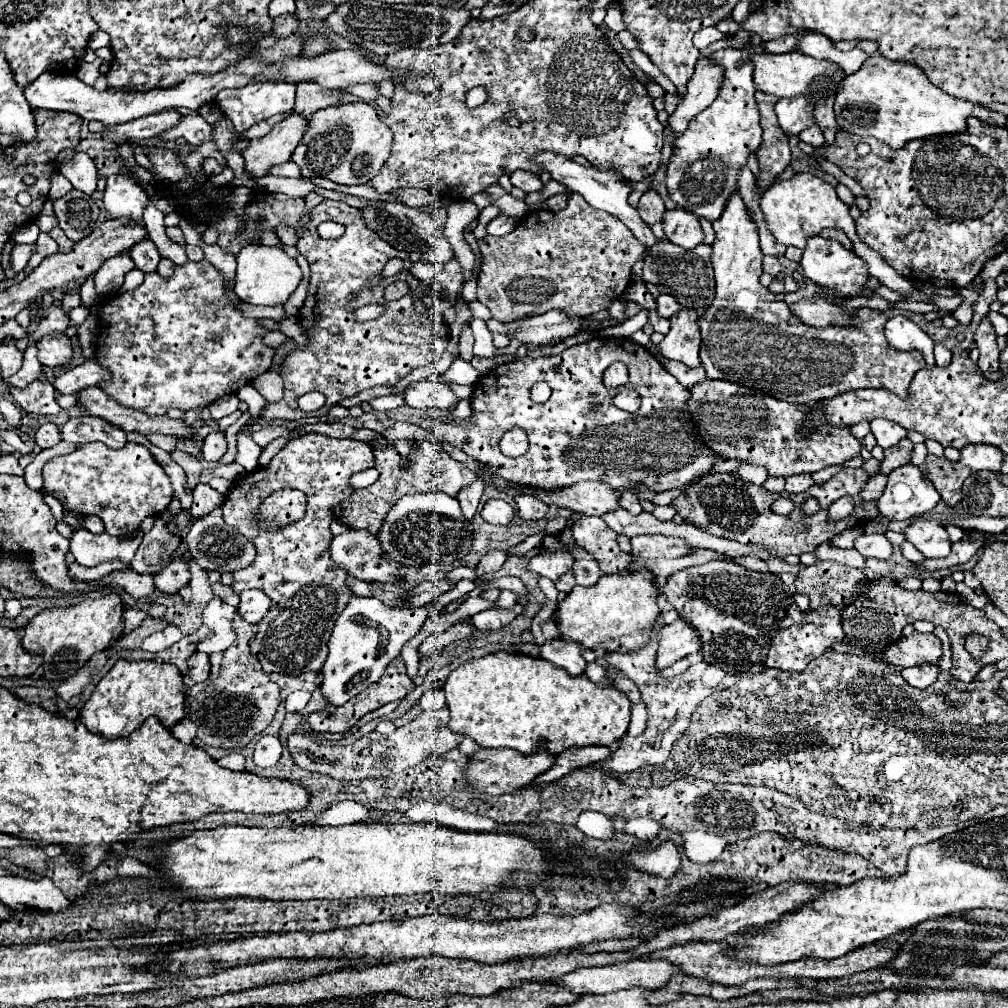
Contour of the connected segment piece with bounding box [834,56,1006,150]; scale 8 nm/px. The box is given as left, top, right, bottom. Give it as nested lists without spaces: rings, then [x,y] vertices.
[[[870,56],[858,72],[846,76],[842,90],[834,100],[834,114],[842,130],[856,136],[872,136],[886,142],[892,150],[898,150],[916,138],[966,132],[970,116],[976,116],[992,126],[1006,124],[1004,114],[964,102],[936,88],[918,64],[908,64],[902,60],[892,62],[882,56]]]

